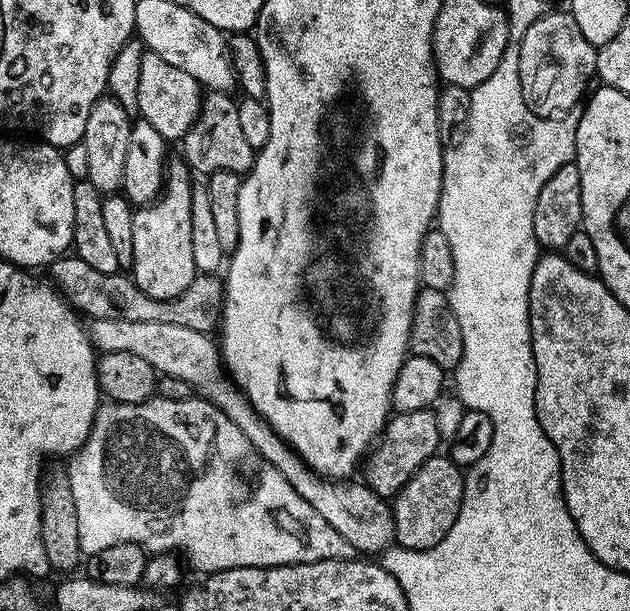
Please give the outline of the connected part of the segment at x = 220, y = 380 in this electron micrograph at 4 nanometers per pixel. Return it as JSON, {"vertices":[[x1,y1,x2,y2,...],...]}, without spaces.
{"vertices":[[95,318,91,322,91,337,93,345,101,354,107,352,132,352,142,360,147,360,151,368,157,371,158,375,174,378,182,385,189,384,198,390,195,390,198,397,207,399,213,406,219,407,225,416,237,428,243,436,247,437,253,446,253,450,260,455,262,461,276,468,283,473,283,478,294,488,299,496,306,500,335,532,339,532,349,546,358,553,375,556,384,553,395,540,394,536,394,516,392,505,384,498,378,496,370,487,363,482,359,484,354,480,335,480,330,482,322,475,317,474,311,469,293,449,289,443,283,441,274,429,271,428,254,410,254,406,247,400,246,396,235,385,232,379,225,375,224,362,221,361,221,352,218,343,207,334,197,332,194,329,180,327,179,324,158,324,157,322,144,320,119,320,118,318]]}

